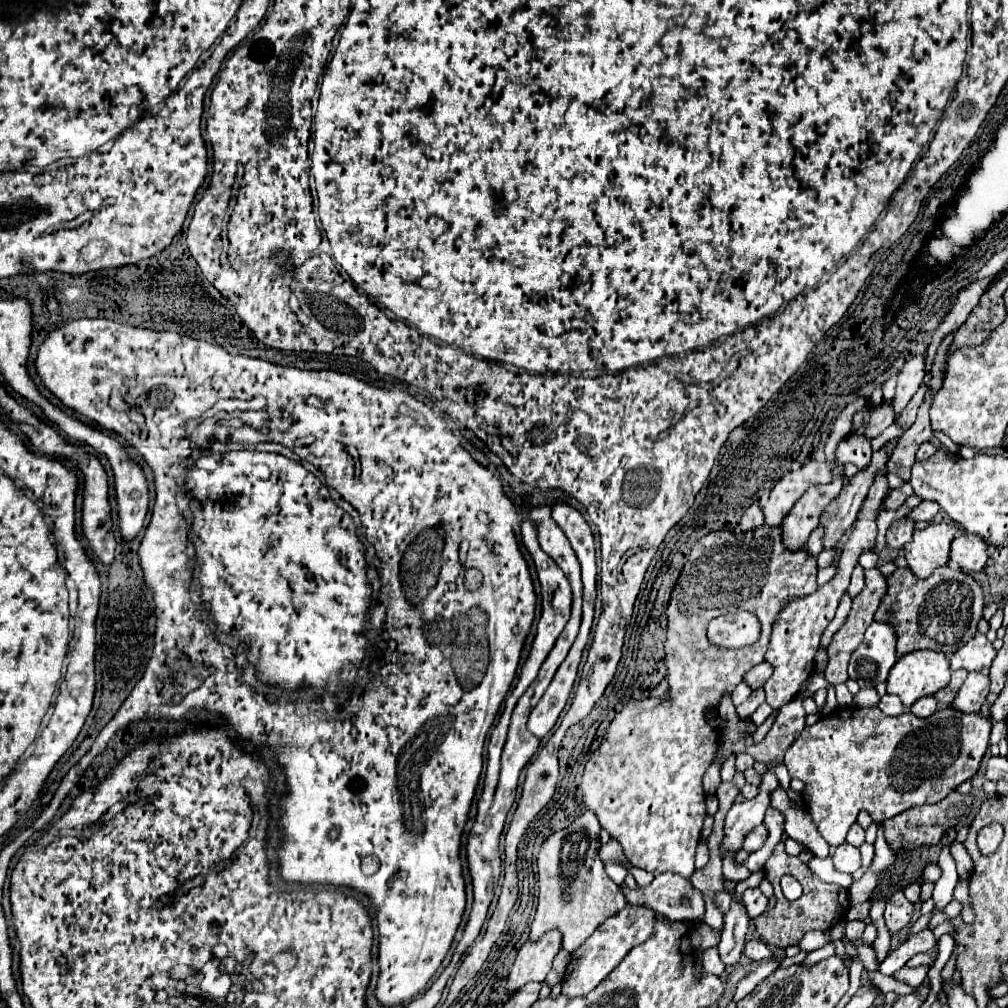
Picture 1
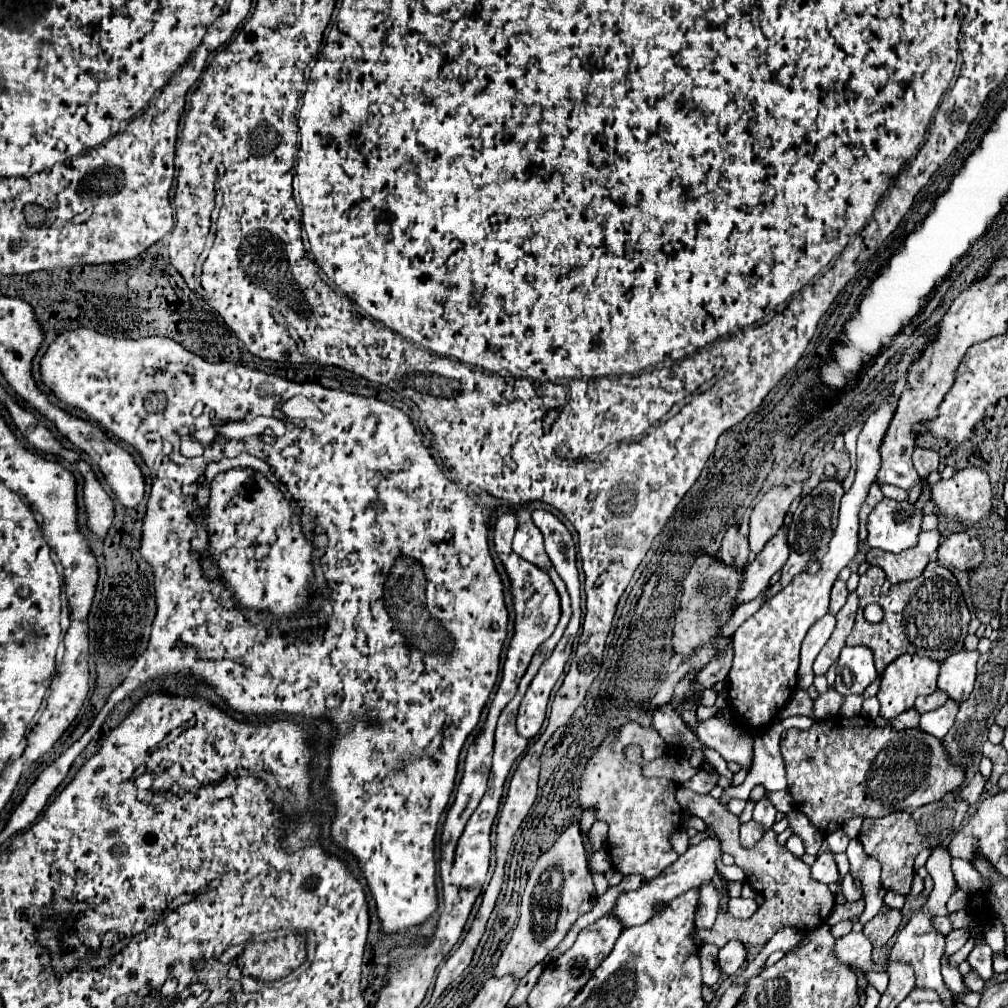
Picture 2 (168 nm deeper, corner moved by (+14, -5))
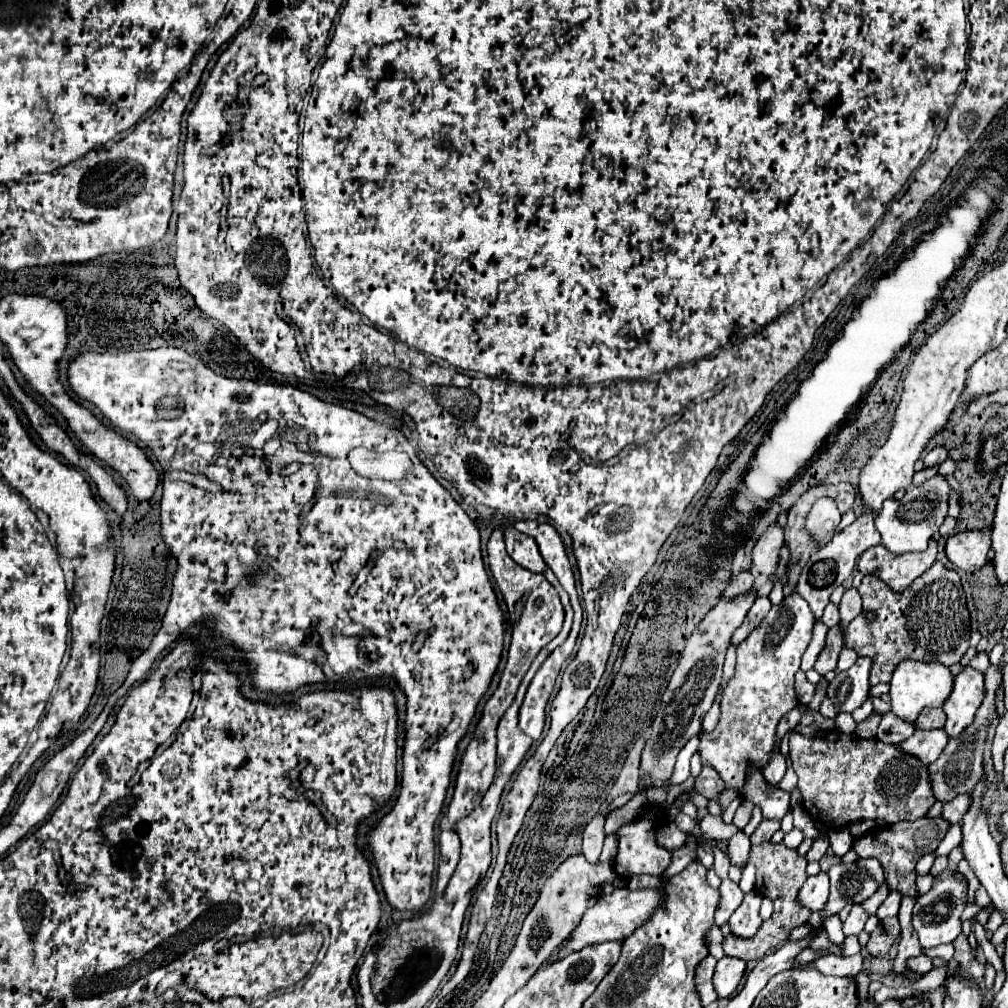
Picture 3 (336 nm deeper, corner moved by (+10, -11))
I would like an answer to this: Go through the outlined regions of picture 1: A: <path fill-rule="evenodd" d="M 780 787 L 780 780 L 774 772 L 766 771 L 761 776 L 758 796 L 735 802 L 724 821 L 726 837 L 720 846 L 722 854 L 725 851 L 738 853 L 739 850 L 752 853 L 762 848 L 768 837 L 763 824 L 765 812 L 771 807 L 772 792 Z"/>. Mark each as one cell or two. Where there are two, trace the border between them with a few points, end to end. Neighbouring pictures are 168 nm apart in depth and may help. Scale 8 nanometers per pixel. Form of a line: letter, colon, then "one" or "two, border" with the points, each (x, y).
A: two, border (762, 823), (756, 825), (743, 838), (740, 845), (741, 849)

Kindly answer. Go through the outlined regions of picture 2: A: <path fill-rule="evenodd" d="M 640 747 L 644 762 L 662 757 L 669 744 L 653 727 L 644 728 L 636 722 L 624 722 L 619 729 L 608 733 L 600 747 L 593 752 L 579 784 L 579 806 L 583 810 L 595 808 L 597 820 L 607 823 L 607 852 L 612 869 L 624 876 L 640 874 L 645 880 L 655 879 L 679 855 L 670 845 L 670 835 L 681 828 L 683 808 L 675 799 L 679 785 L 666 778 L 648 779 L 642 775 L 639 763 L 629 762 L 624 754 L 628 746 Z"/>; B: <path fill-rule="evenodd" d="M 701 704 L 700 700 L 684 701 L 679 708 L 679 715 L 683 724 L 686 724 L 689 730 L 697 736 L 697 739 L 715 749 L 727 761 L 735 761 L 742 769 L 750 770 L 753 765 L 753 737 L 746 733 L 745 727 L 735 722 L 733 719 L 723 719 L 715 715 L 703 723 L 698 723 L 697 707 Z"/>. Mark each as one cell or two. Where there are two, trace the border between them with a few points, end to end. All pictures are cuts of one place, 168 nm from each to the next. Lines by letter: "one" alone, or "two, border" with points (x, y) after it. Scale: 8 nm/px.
A: one
B: one

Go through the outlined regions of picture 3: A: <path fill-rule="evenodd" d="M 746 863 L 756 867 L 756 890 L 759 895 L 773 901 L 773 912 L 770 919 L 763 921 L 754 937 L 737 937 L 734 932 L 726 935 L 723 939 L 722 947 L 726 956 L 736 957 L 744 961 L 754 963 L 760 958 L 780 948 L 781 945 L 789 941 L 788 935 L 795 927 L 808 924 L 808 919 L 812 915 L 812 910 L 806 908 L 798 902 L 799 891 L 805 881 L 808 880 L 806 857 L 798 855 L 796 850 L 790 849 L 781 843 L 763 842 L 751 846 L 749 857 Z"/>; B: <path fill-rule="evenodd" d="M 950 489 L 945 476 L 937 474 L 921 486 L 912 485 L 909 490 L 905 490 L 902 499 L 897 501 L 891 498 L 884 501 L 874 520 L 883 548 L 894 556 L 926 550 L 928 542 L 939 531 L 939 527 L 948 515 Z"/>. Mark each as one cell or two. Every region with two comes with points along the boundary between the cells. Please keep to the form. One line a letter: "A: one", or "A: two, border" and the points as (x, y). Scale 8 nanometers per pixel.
A: one
B: one

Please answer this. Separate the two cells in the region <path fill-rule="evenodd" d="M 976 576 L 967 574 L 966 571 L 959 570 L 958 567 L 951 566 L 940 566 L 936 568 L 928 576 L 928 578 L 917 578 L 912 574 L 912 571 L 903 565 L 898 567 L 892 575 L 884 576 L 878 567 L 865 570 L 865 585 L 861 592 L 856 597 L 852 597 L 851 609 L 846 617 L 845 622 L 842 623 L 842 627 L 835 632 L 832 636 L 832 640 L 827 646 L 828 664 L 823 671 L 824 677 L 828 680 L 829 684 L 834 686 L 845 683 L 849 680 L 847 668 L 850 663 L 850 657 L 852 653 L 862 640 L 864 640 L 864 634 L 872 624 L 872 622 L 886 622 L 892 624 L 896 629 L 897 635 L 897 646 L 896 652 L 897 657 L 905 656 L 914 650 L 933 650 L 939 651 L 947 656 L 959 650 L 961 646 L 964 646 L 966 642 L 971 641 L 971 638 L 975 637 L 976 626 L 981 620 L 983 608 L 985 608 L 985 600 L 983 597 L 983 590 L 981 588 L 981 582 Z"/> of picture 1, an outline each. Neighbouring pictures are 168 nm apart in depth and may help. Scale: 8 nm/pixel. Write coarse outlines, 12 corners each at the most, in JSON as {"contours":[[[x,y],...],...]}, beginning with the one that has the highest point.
{"contours":[[[951,564],[887,576],[874,621],[897,657],[949,656],[975,637],[980,580]],[[878,567],[865,570],[842,627],[827,646],[823,673],[836,686],[849,680],[854,650],[887,591]]]}

